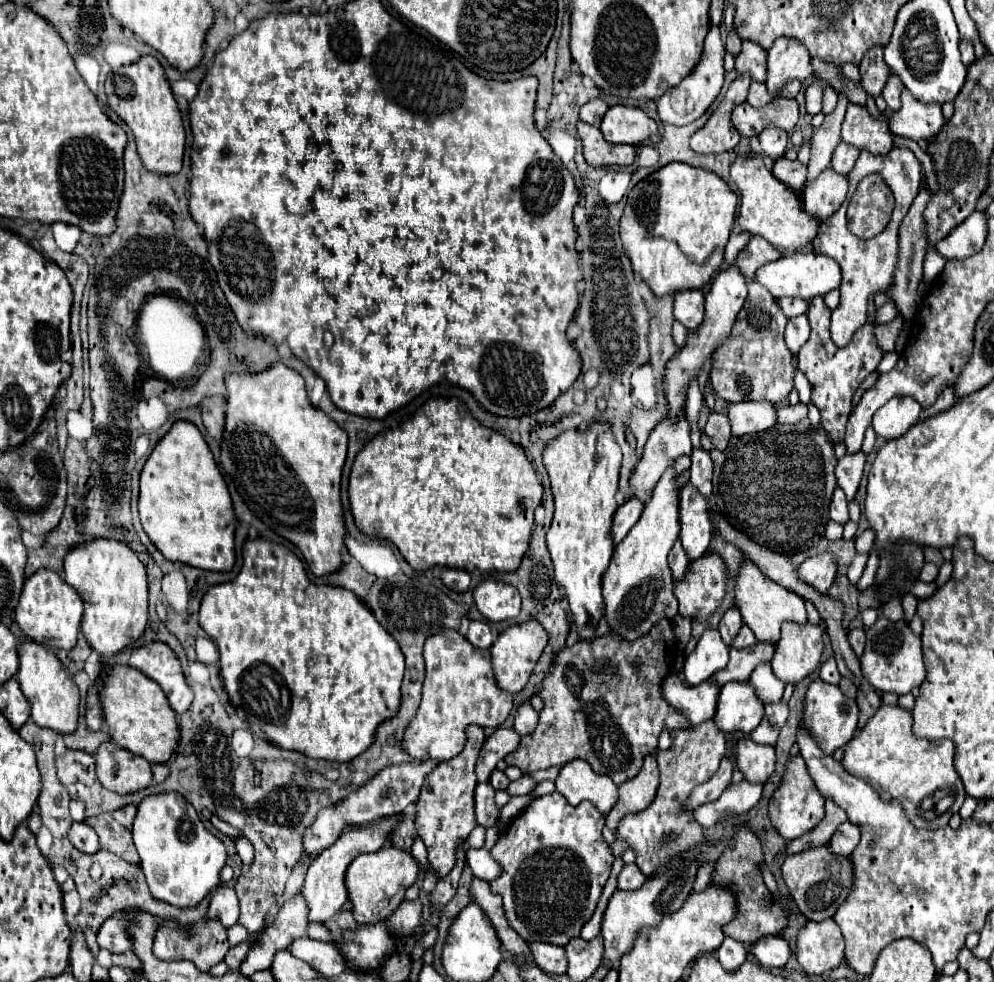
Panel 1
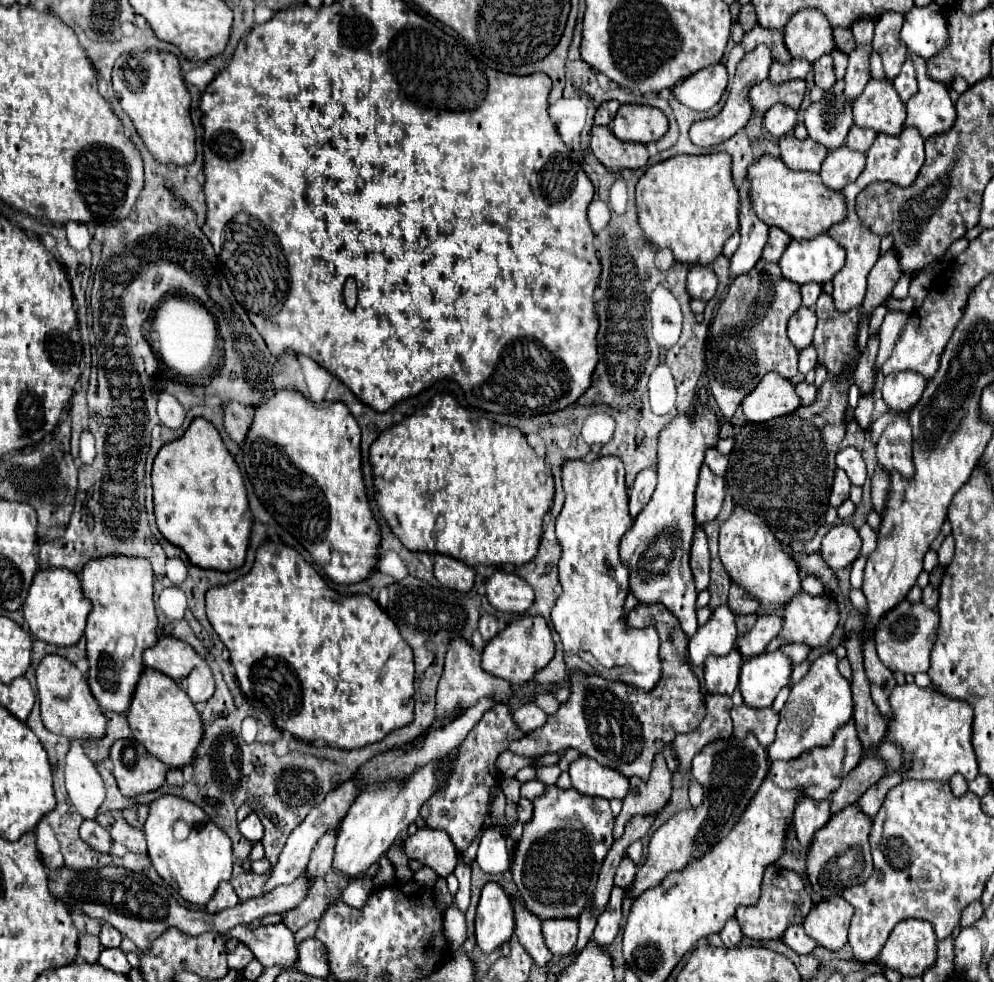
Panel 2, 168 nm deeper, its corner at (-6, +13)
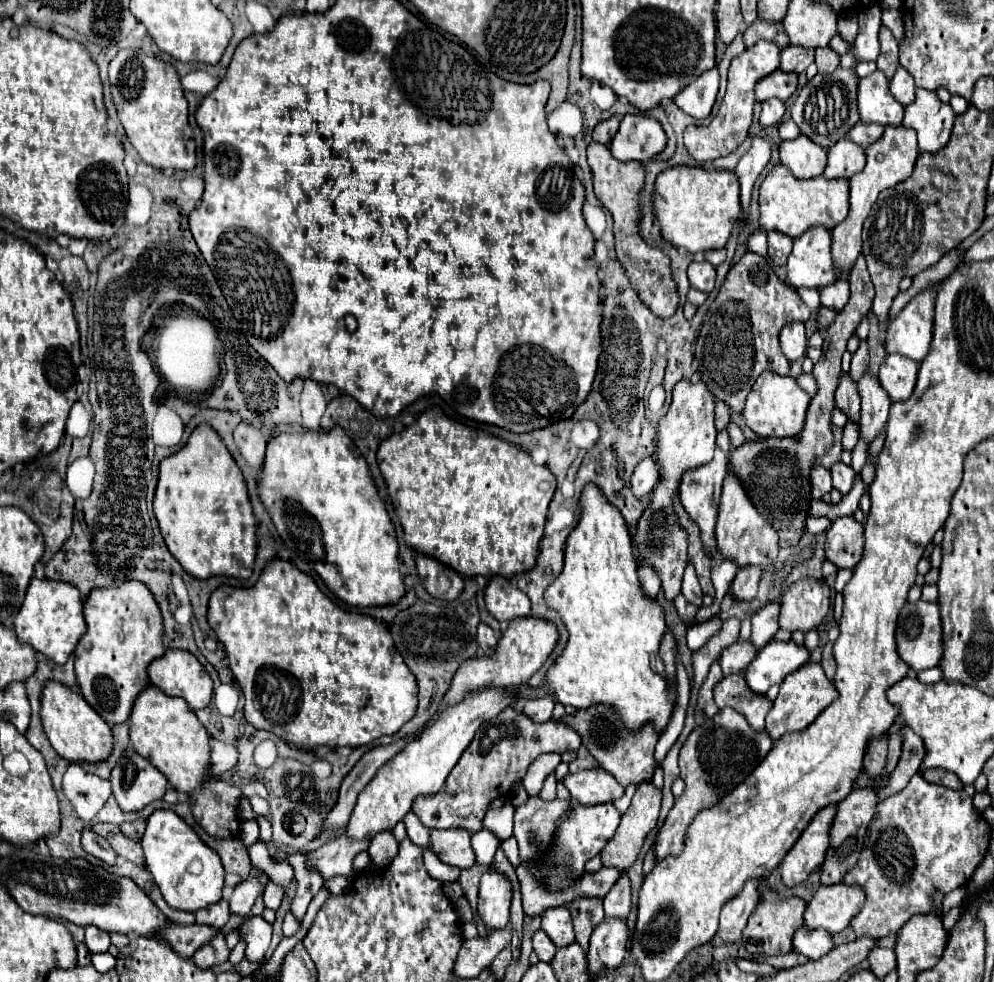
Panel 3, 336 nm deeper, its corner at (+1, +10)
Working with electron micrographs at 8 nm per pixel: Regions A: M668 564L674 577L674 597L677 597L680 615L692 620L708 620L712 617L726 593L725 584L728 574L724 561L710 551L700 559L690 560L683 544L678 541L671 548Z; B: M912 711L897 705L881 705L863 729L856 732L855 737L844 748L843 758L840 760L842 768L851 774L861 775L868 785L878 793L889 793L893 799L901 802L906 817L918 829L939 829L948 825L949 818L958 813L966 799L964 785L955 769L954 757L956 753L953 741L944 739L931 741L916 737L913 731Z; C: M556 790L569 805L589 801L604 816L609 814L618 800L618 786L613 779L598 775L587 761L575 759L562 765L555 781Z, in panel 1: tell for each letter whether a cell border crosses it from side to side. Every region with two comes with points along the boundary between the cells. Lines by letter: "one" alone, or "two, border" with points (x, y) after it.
A: two, border (692, 560), (684, 577), (680, 581), (674, 582)
B: one
C: one

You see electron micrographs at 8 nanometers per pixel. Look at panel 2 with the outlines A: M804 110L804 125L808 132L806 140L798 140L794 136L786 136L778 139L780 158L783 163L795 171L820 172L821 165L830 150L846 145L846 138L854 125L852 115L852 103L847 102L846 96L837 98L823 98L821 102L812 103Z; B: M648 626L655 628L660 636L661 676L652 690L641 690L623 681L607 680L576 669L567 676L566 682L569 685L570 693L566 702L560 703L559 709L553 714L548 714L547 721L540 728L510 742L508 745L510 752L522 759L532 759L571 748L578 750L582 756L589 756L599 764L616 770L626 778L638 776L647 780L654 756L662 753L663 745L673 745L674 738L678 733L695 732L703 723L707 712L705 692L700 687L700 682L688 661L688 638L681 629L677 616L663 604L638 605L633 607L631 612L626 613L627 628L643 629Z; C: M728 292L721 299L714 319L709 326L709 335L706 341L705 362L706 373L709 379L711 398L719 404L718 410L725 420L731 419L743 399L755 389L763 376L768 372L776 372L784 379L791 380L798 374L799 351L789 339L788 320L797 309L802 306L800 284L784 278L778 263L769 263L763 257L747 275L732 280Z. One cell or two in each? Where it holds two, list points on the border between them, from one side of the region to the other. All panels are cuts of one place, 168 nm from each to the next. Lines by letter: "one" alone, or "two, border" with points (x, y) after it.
A: two, border (807, 137), (821, 143), (829, 150)
B: one
C: one

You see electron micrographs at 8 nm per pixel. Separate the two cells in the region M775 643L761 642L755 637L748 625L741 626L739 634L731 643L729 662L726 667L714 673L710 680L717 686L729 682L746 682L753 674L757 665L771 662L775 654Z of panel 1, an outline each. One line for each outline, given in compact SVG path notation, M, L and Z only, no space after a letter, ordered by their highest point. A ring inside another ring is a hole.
M748 625L741 626L739 634L733 639L730 648L736 648L736 650L741 648L747 648L749 646L756 645L758 642L757 638L751 628Z
M758 641L756 645L736 650L732 648L729 652L729 662L726 667L714 673L710 680L717 686L729 682L746 682L753 674L757 665L764 662L771 662L775 654L775 643L770 641Z

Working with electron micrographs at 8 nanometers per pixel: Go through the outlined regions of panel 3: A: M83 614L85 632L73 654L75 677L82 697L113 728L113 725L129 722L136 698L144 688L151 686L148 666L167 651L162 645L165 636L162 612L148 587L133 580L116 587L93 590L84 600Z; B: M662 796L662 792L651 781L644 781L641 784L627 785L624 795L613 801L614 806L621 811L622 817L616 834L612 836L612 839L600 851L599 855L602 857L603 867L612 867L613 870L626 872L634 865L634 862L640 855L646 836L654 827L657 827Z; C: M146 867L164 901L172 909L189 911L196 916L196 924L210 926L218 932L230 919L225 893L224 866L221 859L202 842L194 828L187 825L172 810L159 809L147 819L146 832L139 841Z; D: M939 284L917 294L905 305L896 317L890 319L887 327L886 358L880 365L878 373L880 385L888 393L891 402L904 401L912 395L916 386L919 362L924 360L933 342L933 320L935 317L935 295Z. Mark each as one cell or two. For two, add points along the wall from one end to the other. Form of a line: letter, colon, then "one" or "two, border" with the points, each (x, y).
A: one
B: two, border (639, 784), (631, 796), (629, 805), (622, 814)
C: two, border (224, 895), (217, 902), (195, 912)
D: two, border (887, 352), (897, 351), (918, 363)

